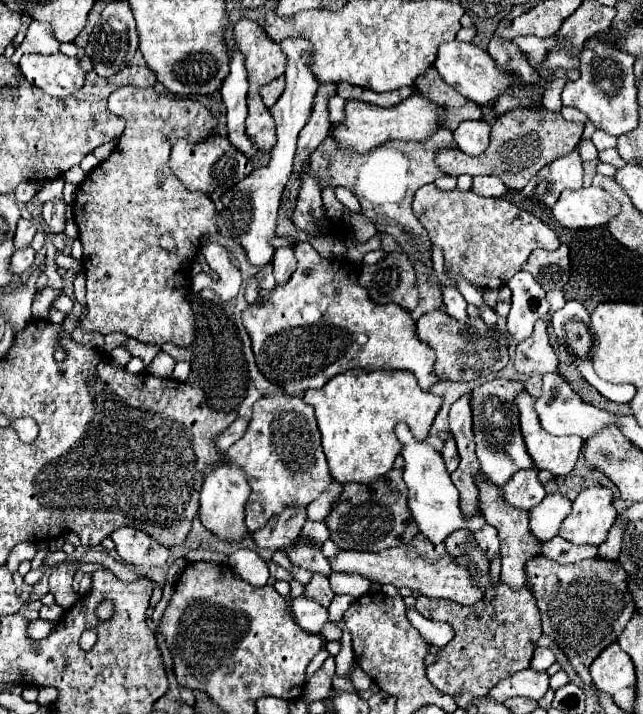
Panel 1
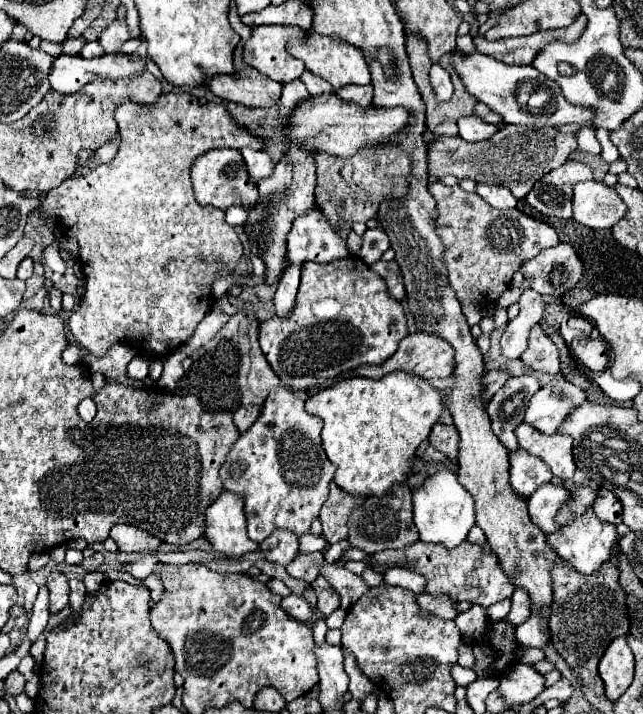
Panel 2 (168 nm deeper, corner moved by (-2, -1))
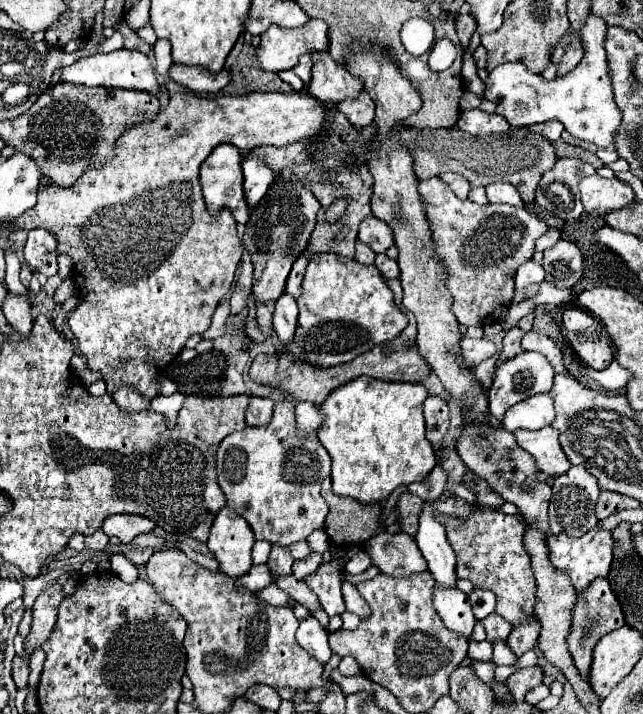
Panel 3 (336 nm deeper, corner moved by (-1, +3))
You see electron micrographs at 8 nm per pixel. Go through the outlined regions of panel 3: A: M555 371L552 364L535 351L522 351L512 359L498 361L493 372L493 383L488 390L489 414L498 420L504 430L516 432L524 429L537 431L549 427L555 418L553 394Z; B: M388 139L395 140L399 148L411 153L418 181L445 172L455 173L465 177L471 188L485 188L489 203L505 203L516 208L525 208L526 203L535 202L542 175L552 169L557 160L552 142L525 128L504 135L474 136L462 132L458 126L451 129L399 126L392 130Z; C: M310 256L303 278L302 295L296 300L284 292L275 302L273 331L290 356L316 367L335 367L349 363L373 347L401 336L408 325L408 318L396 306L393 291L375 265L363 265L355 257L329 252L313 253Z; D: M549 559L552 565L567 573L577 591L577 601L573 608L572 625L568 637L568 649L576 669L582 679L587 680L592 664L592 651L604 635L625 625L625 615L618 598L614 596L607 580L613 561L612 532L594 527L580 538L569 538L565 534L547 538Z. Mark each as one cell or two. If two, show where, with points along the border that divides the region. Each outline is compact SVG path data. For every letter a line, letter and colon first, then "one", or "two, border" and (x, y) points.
A: two, border (550, 392), (534, 394), (516, 402), (503, 414), (500, 421)
B: two, border (485, 188), (492, 182), (509, 182), (525, 203)
C: two, border (297, 300), (298, 316), (296, 327), (291, 341), (285, 346)
D: two, border (606, 578), (598, 576), (585, 589), (577, 592)

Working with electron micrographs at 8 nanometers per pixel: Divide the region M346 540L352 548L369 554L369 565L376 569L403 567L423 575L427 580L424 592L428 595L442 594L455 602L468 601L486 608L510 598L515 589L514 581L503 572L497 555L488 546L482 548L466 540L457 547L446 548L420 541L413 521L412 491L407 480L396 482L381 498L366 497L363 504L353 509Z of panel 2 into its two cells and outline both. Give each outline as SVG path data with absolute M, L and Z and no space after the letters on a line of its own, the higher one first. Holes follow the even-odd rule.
M407 480L396 482L381 498L366 497L363 504L353 509L348 520L346 540L352 548L361 549L369 556L383 550L405 548L420 540L413 521L412 491L407 485Z
M417 540L405 548L383 550L370 555L369 565L376 569L403 567L414 571L427 580L424 590L426 594L442 594L455 602L468 601L485 608L510 598L515 589L514 581L503 572L491 548L473 545L467 540L453 548Z

